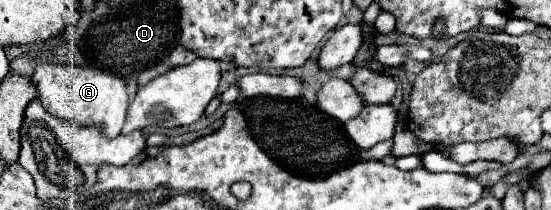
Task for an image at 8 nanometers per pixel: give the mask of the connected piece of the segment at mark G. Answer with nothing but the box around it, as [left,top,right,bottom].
[30,63,128,139]

